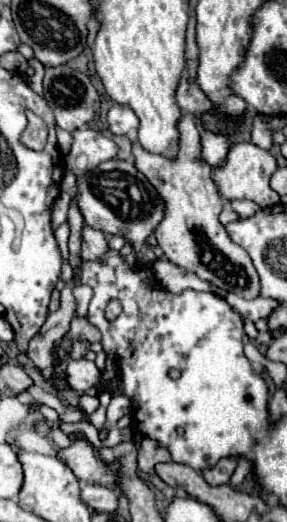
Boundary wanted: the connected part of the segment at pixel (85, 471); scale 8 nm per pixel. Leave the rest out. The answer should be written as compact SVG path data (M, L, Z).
M77 439L69 449L61 449L59 459L63 459L81 481L97 481L117 487L117 465L103 465L95 457L95 449L85 439Z

